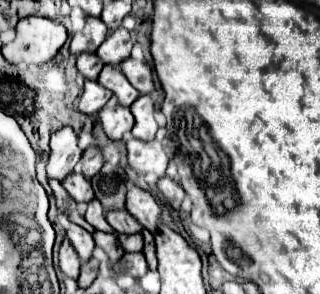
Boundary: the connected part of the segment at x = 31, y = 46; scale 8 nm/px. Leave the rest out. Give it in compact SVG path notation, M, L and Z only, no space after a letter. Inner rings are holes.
M44 16L22 18L16 26L16 44L24 50L26 58L36 64L50 62L66 38L66 28Z

